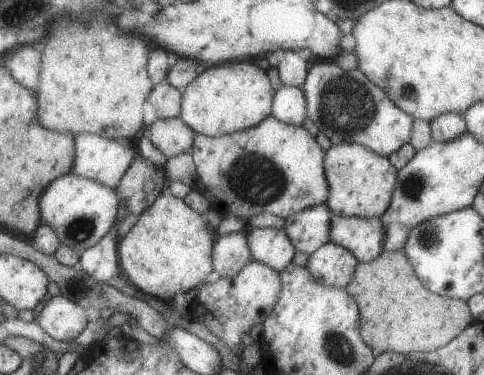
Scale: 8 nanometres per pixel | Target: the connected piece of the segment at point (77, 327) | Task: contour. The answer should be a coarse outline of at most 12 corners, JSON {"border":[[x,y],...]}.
{"border":[[52,296],[37,323],[50,337],[74,341],[92,320],[66,296]]}

